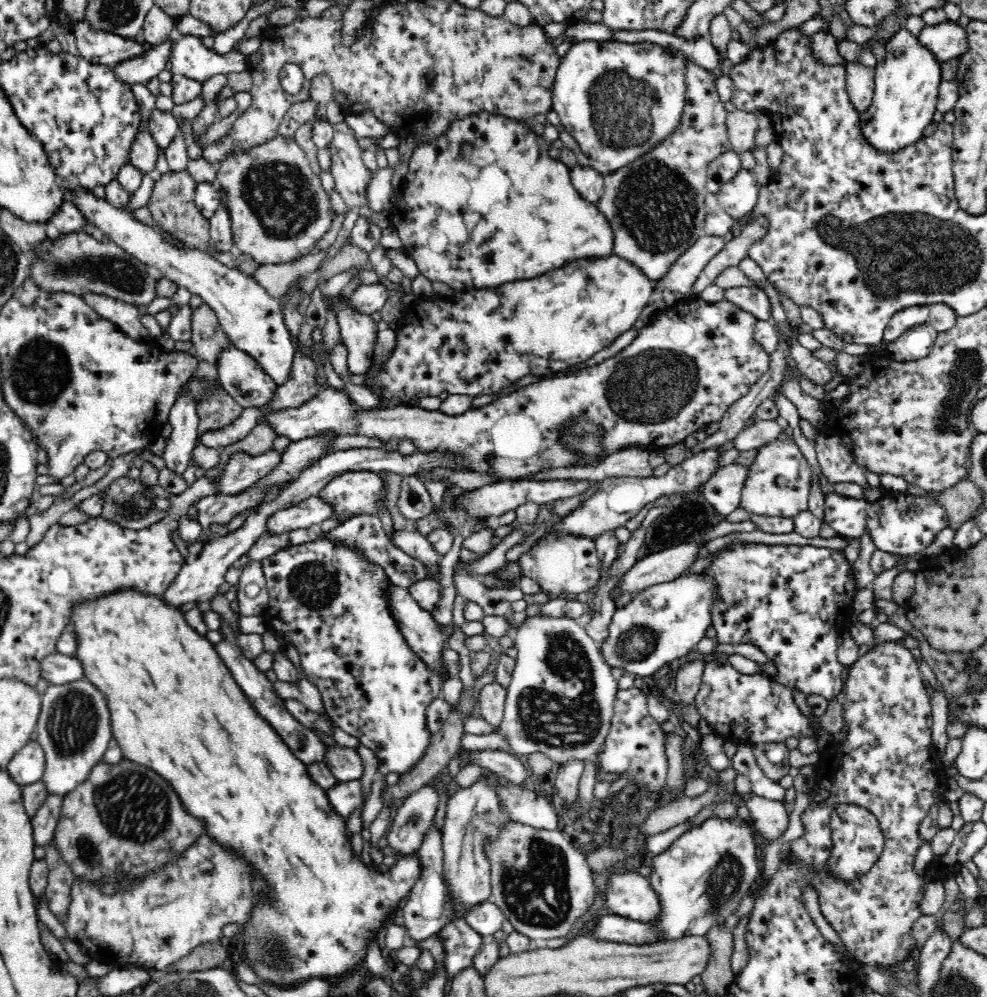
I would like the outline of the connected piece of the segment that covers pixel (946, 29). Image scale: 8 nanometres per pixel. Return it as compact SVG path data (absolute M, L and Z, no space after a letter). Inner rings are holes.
M947 20L939 22L936 26L925 26L918 34L918 41L936 55L940 64L968 51L968 38L965 28L957 21Z

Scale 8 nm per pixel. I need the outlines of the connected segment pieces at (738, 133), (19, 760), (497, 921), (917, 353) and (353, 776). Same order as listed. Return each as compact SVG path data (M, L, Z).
M740 110L728 113L726 119L727 135L732 151L744 152L754 145L754 135L758 128L758 116Z
M30 741L11 759L8 773L20 786L35 783L43 777L45 771L45 752L38 741Z
M488 900L472 906L466 912L464 920L476 933L482 935L484 939L488 939L502 929L504 917L500 907Z
M929 321L910 327L888 345L887 351L895 361L911 361L932 352L939 332Z
M326 744L324 762L340 783L360 780L364 774L364 763L356 749Z

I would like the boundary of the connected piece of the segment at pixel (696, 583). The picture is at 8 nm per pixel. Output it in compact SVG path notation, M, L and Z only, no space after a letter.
M700 572L679 576L635 594L628 604L616 608L612 616L608 636L599 646L604 662L617 673L624 668L642 678L654 674L662 666L671 666L696 648L708 626L713 626L711 606L718 588L712 579Z

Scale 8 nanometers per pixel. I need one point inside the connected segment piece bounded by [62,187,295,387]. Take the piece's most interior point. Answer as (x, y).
(253, 320)

